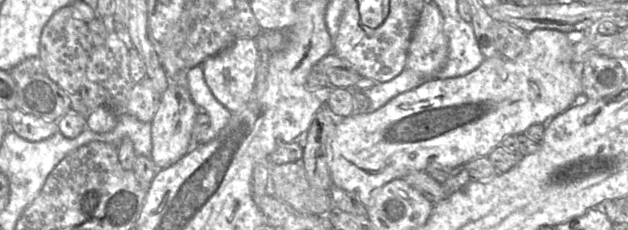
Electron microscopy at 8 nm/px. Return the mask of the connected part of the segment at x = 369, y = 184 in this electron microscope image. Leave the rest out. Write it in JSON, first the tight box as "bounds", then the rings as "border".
{"bounds":[331,29,583,208],"border":[[[536,29],[527,35],[528,41],[525,49],[514,60],[508,60],[502,56],[485,58],[477,69],[467,75],[447,79],[431,79],[413,90],[394,97],[387,104],[374,112],[352,113],[348,117],[339,118],[331,144],[331,176],[333,186],[356,194],[361,203],[368,208],[371,198],[373,197],[373,192],[396,178],[405,177],[412,171],[426,171],[428,167],[452,170],[476,158],[487,157],[507,136],[525,133],[527,129],[534,124],[546,124],[553,117],[569,109],[574,104],[576,98],[583,93],[583,63],[573,62],[573,44],[569,42],[567,33],[555,29]]]}

